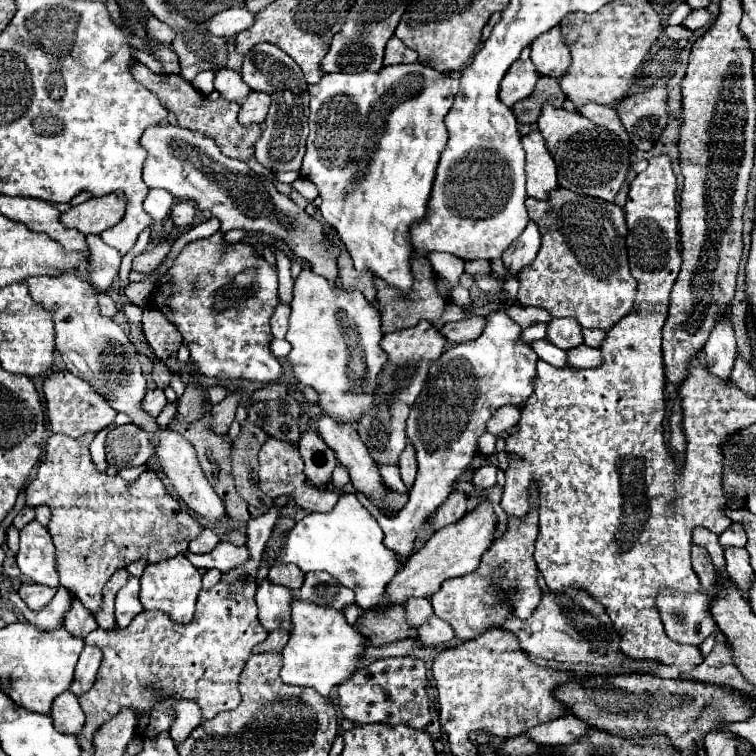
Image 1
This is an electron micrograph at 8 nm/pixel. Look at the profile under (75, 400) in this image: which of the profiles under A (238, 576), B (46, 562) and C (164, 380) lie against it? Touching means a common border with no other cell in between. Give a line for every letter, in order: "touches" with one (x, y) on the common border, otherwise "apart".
A: apart
B: apart
C: apart

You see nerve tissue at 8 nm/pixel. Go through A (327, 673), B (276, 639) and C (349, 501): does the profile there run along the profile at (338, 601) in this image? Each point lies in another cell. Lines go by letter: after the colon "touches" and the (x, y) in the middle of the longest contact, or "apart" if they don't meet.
A: touches (317, 603)
B: apart
C: touches (337, 581)

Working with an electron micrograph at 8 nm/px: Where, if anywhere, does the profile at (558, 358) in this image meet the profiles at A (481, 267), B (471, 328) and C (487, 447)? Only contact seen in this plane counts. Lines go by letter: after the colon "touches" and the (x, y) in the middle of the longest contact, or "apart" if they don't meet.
A: apart
B: apart
C: apart

